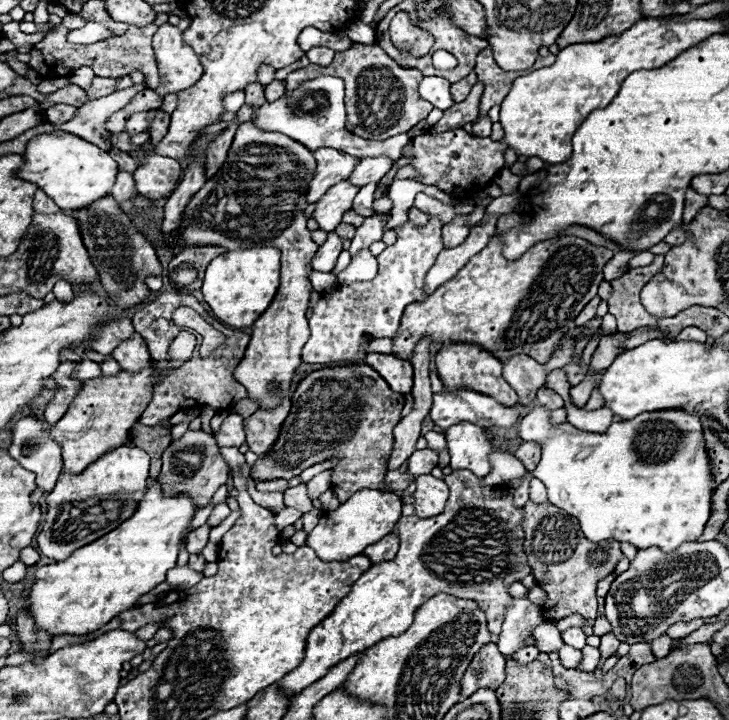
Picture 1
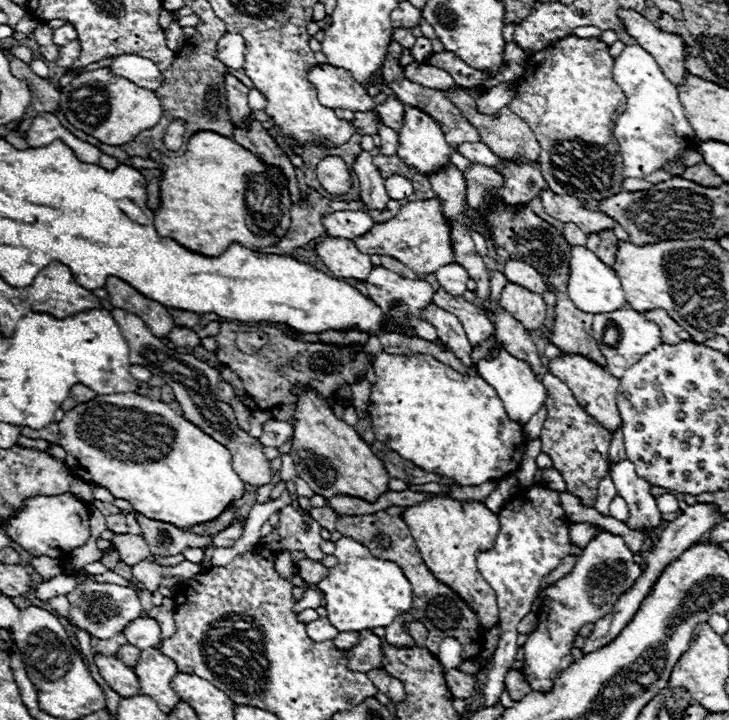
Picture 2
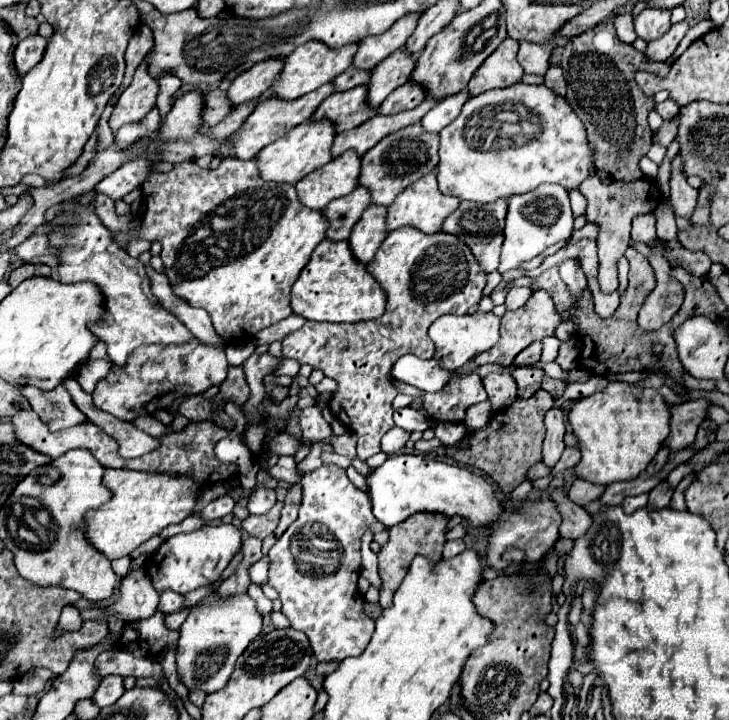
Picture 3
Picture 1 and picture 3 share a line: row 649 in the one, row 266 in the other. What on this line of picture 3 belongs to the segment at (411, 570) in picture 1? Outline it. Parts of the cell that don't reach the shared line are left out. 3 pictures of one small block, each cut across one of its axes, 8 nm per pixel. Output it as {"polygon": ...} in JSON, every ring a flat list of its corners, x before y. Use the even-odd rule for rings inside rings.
{"polygon":[[322,240,292,286,292,310,318,322,376,320,386,310,386,292,368,272,368,266,354,256,348,240]]}

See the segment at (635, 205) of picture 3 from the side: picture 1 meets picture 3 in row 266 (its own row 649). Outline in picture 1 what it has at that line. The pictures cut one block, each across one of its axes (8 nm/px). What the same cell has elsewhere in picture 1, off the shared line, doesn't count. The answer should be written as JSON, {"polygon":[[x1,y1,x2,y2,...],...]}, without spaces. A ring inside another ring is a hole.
{"polygon":[[612,632,600,636,600,646,598,646,598,650,602,652,602,660,606,660,606,658,612,656,612,654,616,654,618,646,620,646,620,640,616,640,616,636,614,636]]}

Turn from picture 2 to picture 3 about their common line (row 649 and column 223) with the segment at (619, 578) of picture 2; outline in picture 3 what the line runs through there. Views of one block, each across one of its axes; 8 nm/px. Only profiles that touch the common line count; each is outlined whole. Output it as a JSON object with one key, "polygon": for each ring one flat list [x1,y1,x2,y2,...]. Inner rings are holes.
{"polygon":[[204,524,204,528,196,532,176,534,164,540,162,546,148,556,144,568,158,594,162,594,164,590,186,594,200,586,216,582,240,548,242,548,242,532,234,524,218,524,218,526]]}

